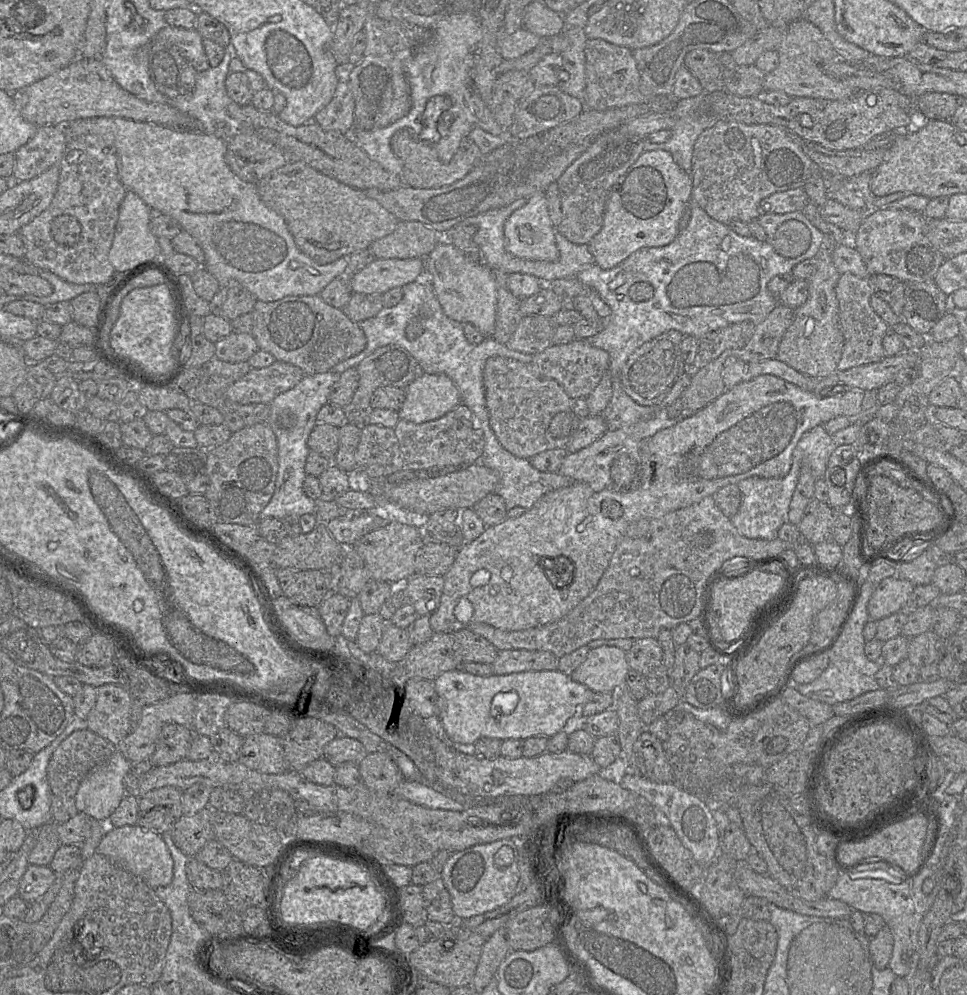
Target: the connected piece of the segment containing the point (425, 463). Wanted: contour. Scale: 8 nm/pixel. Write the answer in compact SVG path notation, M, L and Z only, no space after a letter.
M462 403L436 420L414 423L400 419L393 428L405 463L410 470L463 468L480 461L484 438L480 424Z

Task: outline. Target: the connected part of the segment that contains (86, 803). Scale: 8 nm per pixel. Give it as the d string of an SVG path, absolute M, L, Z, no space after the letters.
M117 750L106 762L91 770L76 793L78 812L108 823L127 795L125 777L132 767L133 764Z

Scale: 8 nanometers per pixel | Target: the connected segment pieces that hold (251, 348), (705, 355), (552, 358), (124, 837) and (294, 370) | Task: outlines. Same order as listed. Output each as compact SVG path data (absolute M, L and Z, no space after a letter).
M230 333L215 342L215 358L237 363L247 362L259 350L252 333Z
M744 321L712 331L698 339L696 368L703 367L718 358L725 350L740 349L750 341L755 325Z
M575 339L565 345L550 346L542 353L534 355L531 365L543 378L556 381L571 399L586 398L596 388L603 375L608 372L609 354L590 345L586 340Z
M107 824L107 831L97 852L141 879L152 889L168 886L173 880L174 861L162 835L138 824L123 827L109 827Z
M276 360L264 368L252 368L228 388L228 398L238 404L270 404L279 394L290 390L304 377L303 371L290 363Z

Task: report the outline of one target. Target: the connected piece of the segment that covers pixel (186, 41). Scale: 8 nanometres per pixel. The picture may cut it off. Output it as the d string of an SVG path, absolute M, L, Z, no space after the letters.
M169 25L158 32L153 39L153 44L170 44L177 47L180 54L198 72L203 72L210 68L203 40L201 34L195 29L178 28Z

